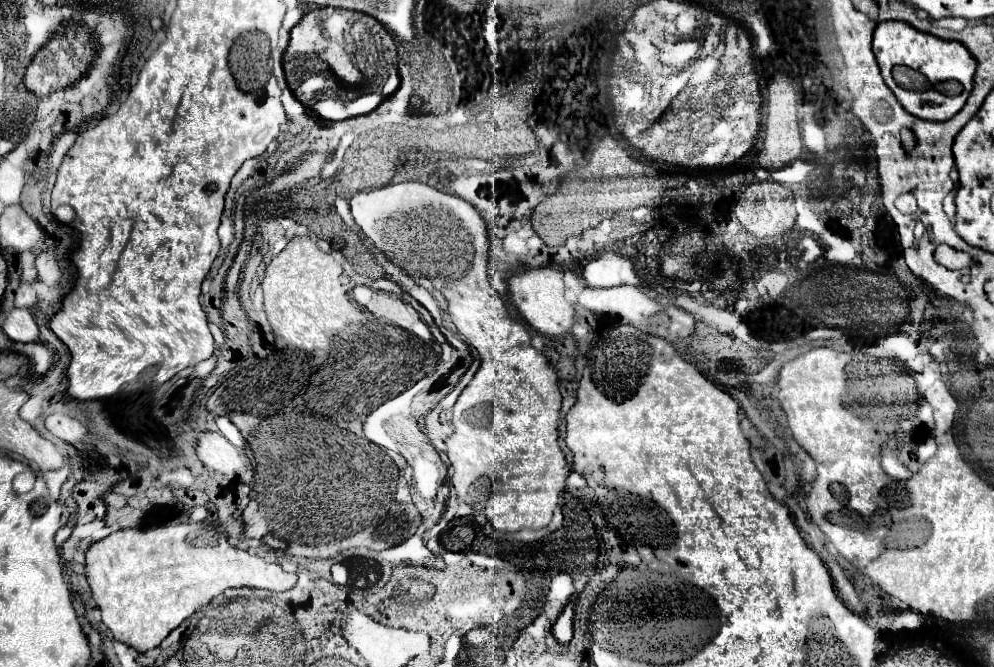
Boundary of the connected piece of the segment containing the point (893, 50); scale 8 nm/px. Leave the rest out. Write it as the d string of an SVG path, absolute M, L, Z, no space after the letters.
M889 20L877 24L873 34L873 52L885 84L913 116L943 122L953 118L967 102L977 62L963 44L919 32L907 22Z

